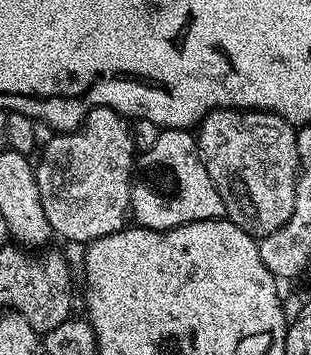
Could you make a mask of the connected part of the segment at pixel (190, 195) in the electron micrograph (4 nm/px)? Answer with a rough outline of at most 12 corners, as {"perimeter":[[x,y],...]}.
{"perimeter":[[193,131],[157,133],[130,210],[162,232],[226,207]]}

